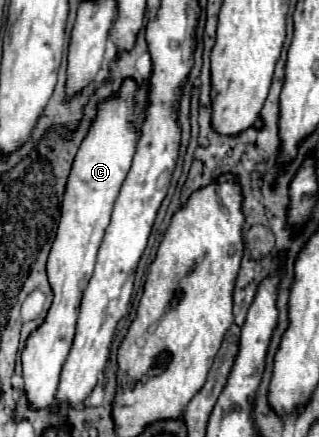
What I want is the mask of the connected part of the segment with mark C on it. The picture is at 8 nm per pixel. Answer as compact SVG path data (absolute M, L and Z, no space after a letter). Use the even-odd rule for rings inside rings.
M126 78L116 96L98 102L96 118L76 152L68 176L58 232L48 258L48 280L54 290L54 302L48 310L46 322L28 338L26 348L22 352L24 388L34 408L46 408L56 400L60 370L74 340L82 292L90 282L96 254L102 244L106 226L110 222L114 200L130 170L134 148L138 142L136 92L138 92L136 80Z

